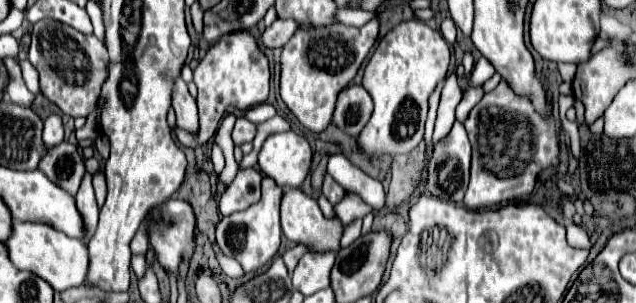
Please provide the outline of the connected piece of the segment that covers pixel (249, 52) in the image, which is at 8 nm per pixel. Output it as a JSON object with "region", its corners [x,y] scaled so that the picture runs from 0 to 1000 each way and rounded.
{"region":[[[366,109],[357,122],[347,122],[341,149],[335,149],[325,182],[313,201],[313,215],[303,228],[303,267],[313,294],[310,307],[310,353],[313,353],[313,432],[310,439],[291,439],[288,426],[272,426],[278,465],[288,485],[310,492],[319,472],[325,472],[341,419],[344,399],[354,386],[357,360],[376,353],[392,360],[398,347],[417,340],[423,314],[423,201],[407,168],[401,129],[392,109]]]}

